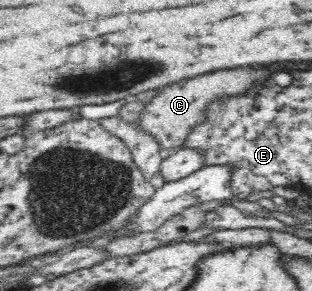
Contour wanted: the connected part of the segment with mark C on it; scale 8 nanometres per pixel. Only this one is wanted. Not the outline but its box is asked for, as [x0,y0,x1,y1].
[137,68,271,151]

